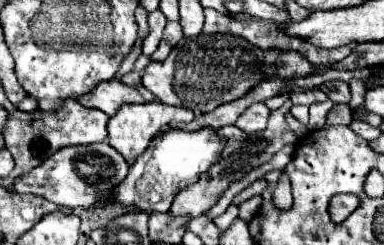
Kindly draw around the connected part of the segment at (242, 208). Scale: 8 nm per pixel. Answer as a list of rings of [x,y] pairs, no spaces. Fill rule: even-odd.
[[[260,195],[254,196],[242,203],[239,206],[239,218],[246,222],[251,221],[252,218],[258,213],[258,209],[260,209],[260,203],[262,203]]]

